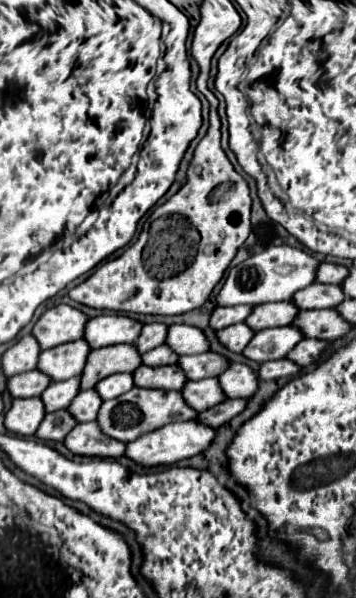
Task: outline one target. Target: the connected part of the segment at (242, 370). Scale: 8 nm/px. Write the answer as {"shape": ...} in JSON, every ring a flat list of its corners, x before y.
{"shape":[[231,363,223,375,217,377,219,387,227,399,247,399,257,391,257,375,243,363]]}

